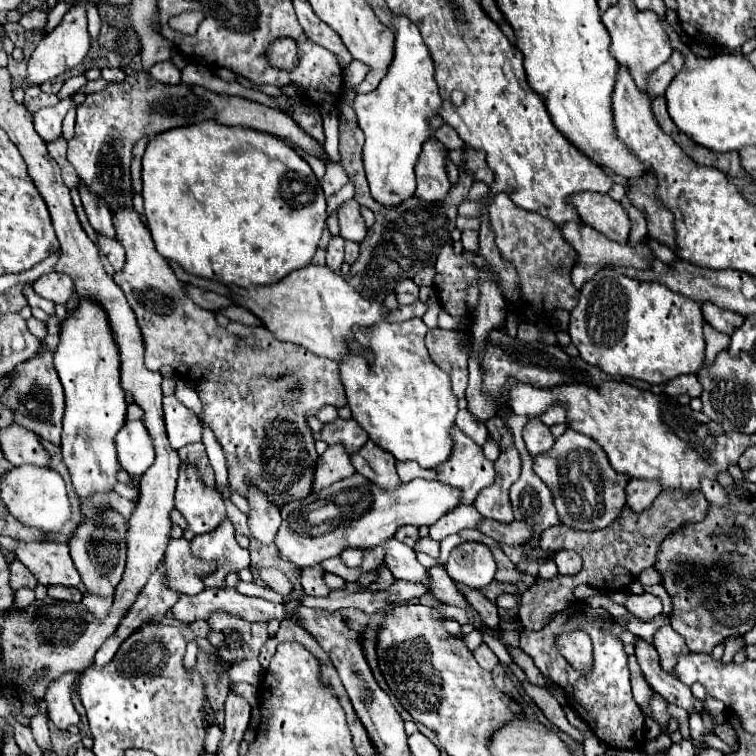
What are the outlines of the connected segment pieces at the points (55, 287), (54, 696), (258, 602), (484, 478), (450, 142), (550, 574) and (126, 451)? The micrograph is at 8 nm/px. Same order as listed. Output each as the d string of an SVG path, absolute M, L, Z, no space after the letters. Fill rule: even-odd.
M51 272L51 274L45 274L39 280L35 280L33 290L39 296L43 296L55 304L67 304L75 292L75 284L69 276L59 274L59 272Z
M67 672L63 674L59 680L55 680L47 692L45 692L45 702L49 708L49 718L53 720L53 724L67 732L69 726L79 724L79 714L75 712L75 706L71 702L71 686L75 680L75 672Z
M205 588L195 596L181 594L179 602L173 606L175 618L183 622L207 620L217 610L229 612L249 622L269 622L273 618L283 620L287 616L283 604L273 604L263 598L251 598L239 594L235 588Z
M453 428L453 440L455 440L453 452L451 452L449 460L443 462L441 466L437 466L433 470L425 470L425 468L421 468L419 464L413 464L413 462L399 462L397 472L399 472L401 482L409 482L413 478L427 478L427 480L439 480L439 482L457 486L457 488L463 490L463 504L473 504L477 492L481 488L485 488L485 486L493 484L493 480L495 480L495 464L491 460L487 460L481 446L477 446L471 438L467 438L459 428Z
M443 124L436 131L435 137L442 142L448 150L459 149L465 145L455 130L447 124Z
M551 558L539 566L539 578L541 580L553 580L553 578L557 578L557 574L559 574L557 566L555 566L555 562Z
M141 420L125 422L125 426L119 430L115 438L115 444L117 444L119 464L131 476L141 476L153 464L155 458L153 444Z

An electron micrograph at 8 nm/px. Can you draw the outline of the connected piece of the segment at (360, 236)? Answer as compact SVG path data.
M347 200L339 208L339 226L341 226L341 236L349 242L361 244L367 234L367 226L359 214L359 204L355 200Z

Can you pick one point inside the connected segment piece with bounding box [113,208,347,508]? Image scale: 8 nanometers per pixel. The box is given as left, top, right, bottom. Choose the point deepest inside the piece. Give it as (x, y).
(242, 377)

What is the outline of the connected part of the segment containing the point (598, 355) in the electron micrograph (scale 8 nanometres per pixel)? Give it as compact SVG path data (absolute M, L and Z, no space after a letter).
M613 268L599 270L587 284L583 284L579 302L571 310L569 336L587 364L597 366L611 376L643 380L649 384L663 384L681 374L697 374L705 358L703 314L695 300L657 282L639 282Z

